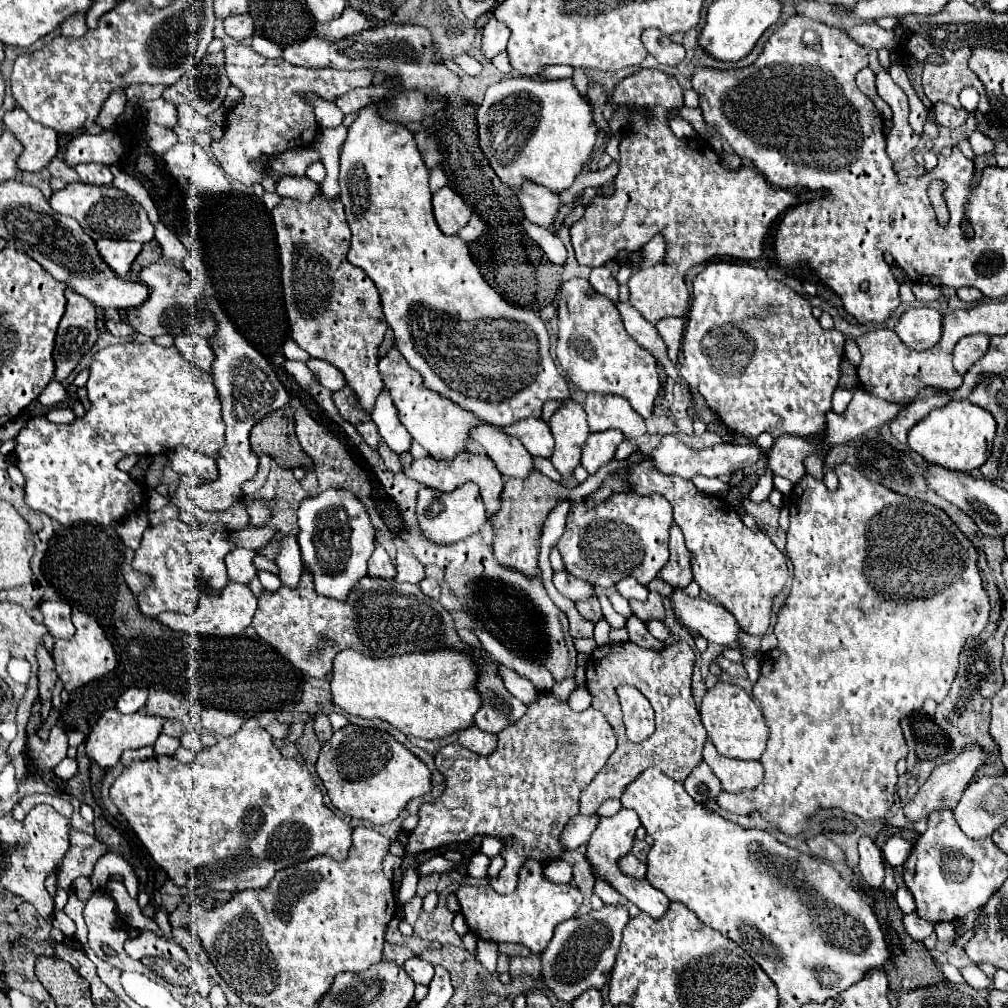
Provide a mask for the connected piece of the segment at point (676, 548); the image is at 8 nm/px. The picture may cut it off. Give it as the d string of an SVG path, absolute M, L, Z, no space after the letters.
M674 522L670 526L670 560L662 570L662 578L672 586L688 586L692 582L690 570L690 552L684 544L684 536L680 526Z

